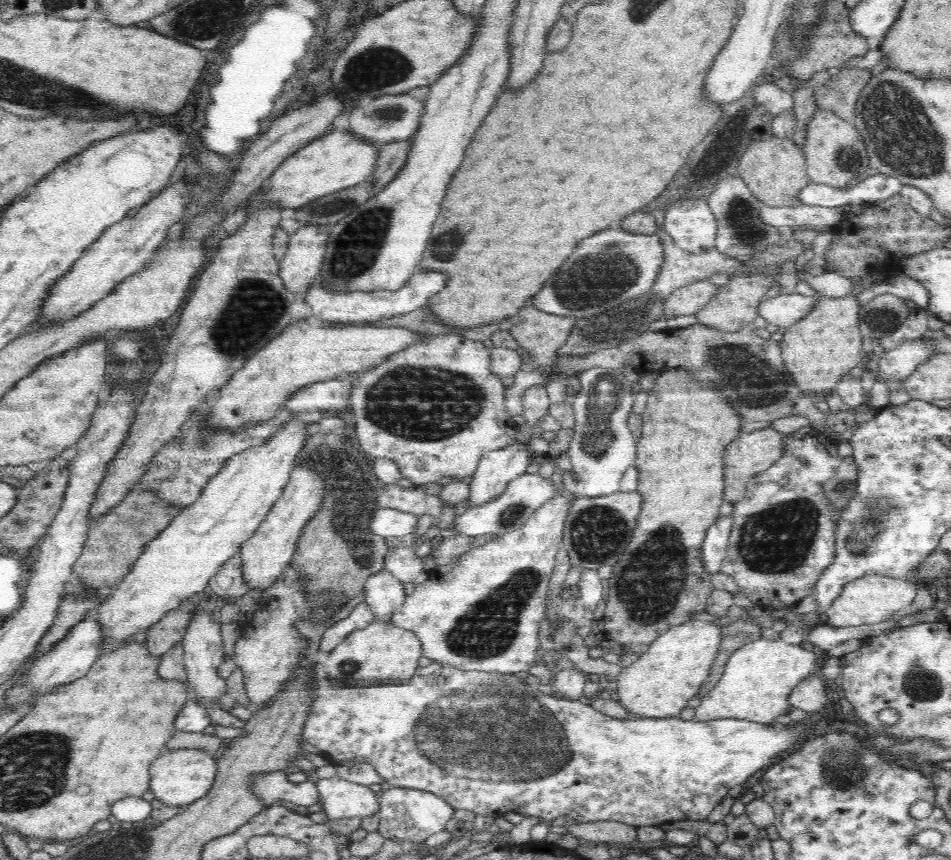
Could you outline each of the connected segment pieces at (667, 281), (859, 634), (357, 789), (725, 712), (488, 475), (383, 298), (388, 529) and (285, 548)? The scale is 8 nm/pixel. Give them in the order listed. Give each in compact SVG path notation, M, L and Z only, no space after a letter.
M659 227L657 236L664 255L664 262L661 264L660 272L651 288L652 296L650 296L649 300L652 302L666 300L677 288L692 284L694 281L707 281L712 274L727 274L730 277L732 274L739 272L739 274L750 276L750 269L746 269L738 259L726 256L715 247L708 251L692 254L678 248L674 244L672 237L665 230L660 230Z
M891 619L885 622L846 626L844 628L832 627L830 624L818 624L818 626L814 626L806 631L806 638L812 644L828 651L841 642L846 642L846 640L852 640L852 638L863 640L866 637L880 636L897 627L898 623L893 622Z
M336 775L329 779L319 779L318 804L331 820L364 819L379 813L378 793L369 786L346 781Z
M762 637L749 642L728 658L722 678L701 698L699 706L695 708L694 719L706 722L724 718L746 718L755 723L774 724L777 716L787 714L792 709L788 697L796 685L819 670L816 662L814 651L788 644L782 639L767 640Z
M514 441L512 444L487 452L481 459L470 482L470 507L493 501L506 486L526 473L531 466L533 450L529 443Z
M426 270L426 272L418 272L414 274L407 284L406 288L399 290L383 290L383 288L370 290L370 292L335 292L333 289L322 288L319 283L312 284L306 292L305 301L312 309L313 320L326 320L326 322L378 322L378 320L386 320L392 316L400 316L400 314L408 314L419 308L426 307L428 300L432 296L439 297L439 293L444 290L448 282L448 276L444 272L434 272L434 270Z
M377 507L369 527L373 534L382 537L405 537L416 530L418 516L394 508Z
M309 464L295 466L287 485L282 490L282 496L274 503L258 530L255 530L254 534L240 545L242 575L248 583L248 590L267 589L289 566L304 526L320 510L326 492L324 480L325 478L321 478L321 474L313 470Z

